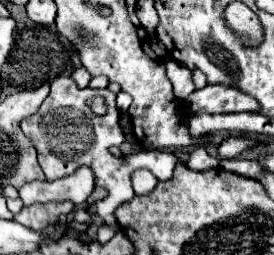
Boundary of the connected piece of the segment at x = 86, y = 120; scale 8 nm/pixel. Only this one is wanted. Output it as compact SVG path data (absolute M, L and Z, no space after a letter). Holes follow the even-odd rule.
M59 76L53 80L51 84L51 94L47 96L47 100L41 104L41 108L25 118L21 122L21 128L25 132L25 136L33 142L33 146L37 148L39 154L39 164L45 172L45 178L57 180L61 176L69 176L73 172L77 172L77 168L87 166L93 168L95 176L97 176L97 184L95 188L105 188L107 196L103 200L95 202L97 214L101 216L101 220L113 228L115 232L119 232L119 224L113 218L113 212L119 204L127 202L133 198L133 188L131 188L131 176L135 170L149 170L155 176L159 176L159 180L169 180L173 174L173 168L177 164L177 156L171 152L163 152L163 150L147 150L135 156L125 156L125 158L117 158L109 152L111 146L123 144L123 132L119 126L119 110L115 104L115 94L105 90L91 90L91 88L79 88L75 84L73 78L69 76ZM93 96L103 96L105 104L107 104L107 112L105 116L93 116L93 112L89 112L87 100Z

